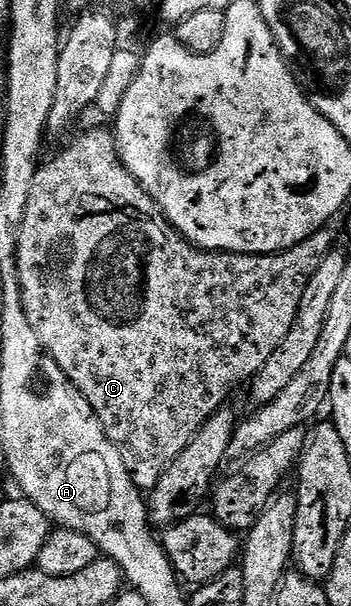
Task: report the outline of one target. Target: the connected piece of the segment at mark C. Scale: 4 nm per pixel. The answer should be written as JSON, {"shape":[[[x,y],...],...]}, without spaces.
{"shape":[[[92,128],[89,132],[84,132],[57,160],[52,160],[45,163],[34,174],[34,182],[30,182],[30,199],[26,201],[26,218],[22,218],[22,234],[18,234],[18,254],[16,261],[18,262],[18,274],[20,275],[20,289],[22,290],[22,302],[26,310],[26,318],[30,318],[30,326],[34,326],[34,330],[38,334],[38,338],[42,342],[44,351],[52,357],[52,361],[63,370],[66,378],[73,384],[74,387],[86,398],[86,402],[90,402],[90,406],[94,410],[94,414],[102,422],[106,438],[110,438],[110,442],[122,454],[122,458],[126,461],[126,470],[130,474],[130,478],[136,484],[136,487],[141,490],[151,490],[154,486],[158,486],[158,478],[162,478],[162,474],[166,470],[166,466],[170,466],[170,462],[174,462],[174,458],[178,458],[178,454],[182,454],[182,450],[186,450],[186,446],[192,439],[195,438],[198,429],[212,417],[215,412],[221,411],[225,407],[224,404],[228,400],[228,395],[235,390],[239,384],[247,385],[253,376],[257,376],[262,370],[262,366],[266,366],[266,361],[270,359],[270,354],[274,354],[274,350],[278,350],[278,346],[282,342],[282,338],[286,338],[286,334],[290,334],[290,326],[294,326],[294,322],[298,318],[298,306],[302,302],[302,293],[306,291],[306,286],[310,282],[310,278],[314,278],[314,270],[318,270],[318,266],[322,266],[322,262],[328,253],[333,251],[332,236],[328,230],[321,230],[310,238],[306,238],[301,244],[295,244],[292,248],[287,248],[285,252],[269,252],[266,256],[248,256],[245,252],[205,252],[189,242],[183,234],[176,229],[171,221],[164,217],[164,211],[154,202],[154,198],[150,198],[148,189],[143,188],[139,182],[130,174],[130,170],[120,161],[120,151],[116,148],[116,137],[111,131],[108,132],[104,128]]]}

